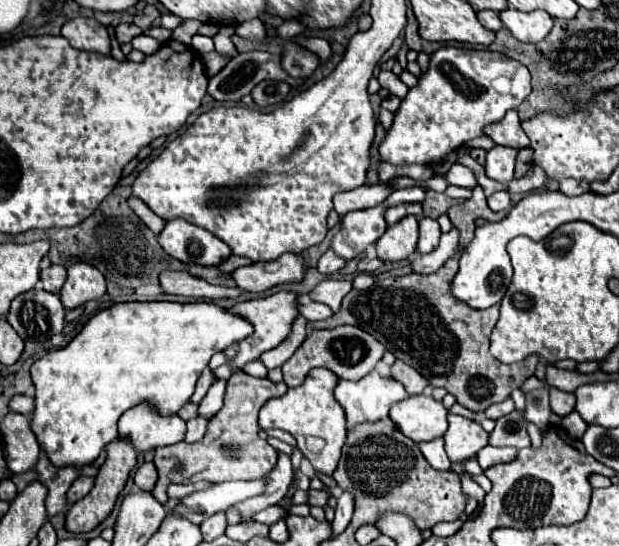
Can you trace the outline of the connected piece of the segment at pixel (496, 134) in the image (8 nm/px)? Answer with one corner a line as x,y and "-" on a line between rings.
508,110
504,120
500,120
494,126
488,126
486,128
486,134
496,144
510,146
510,148
516,148
516,150
530,146
530,140
528,140
528,136
524,134
524,130
520,126
520,118
518,118
518,112
516,110

